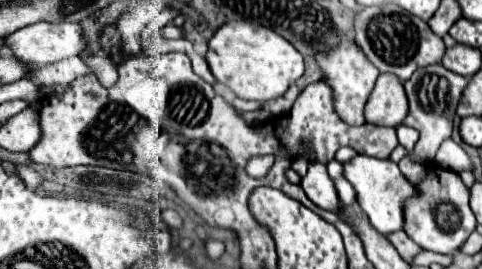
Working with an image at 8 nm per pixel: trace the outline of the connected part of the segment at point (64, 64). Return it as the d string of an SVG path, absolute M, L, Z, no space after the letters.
M74 56L70 60L62 60L62 62L50 64L50 66L36 68L36 70L32 70L30 78L32 80L38 78L40 86L52 86L52 84L68 84L74 78L80 78L86 74L92 74L92 68L80 56Z

